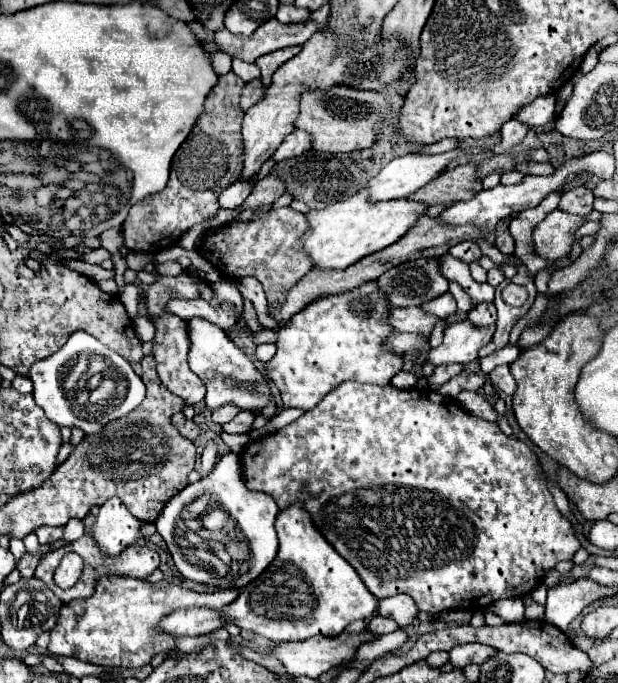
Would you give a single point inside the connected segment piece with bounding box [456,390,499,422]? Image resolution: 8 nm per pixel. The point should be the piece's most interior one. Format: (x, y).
(474, 403)

